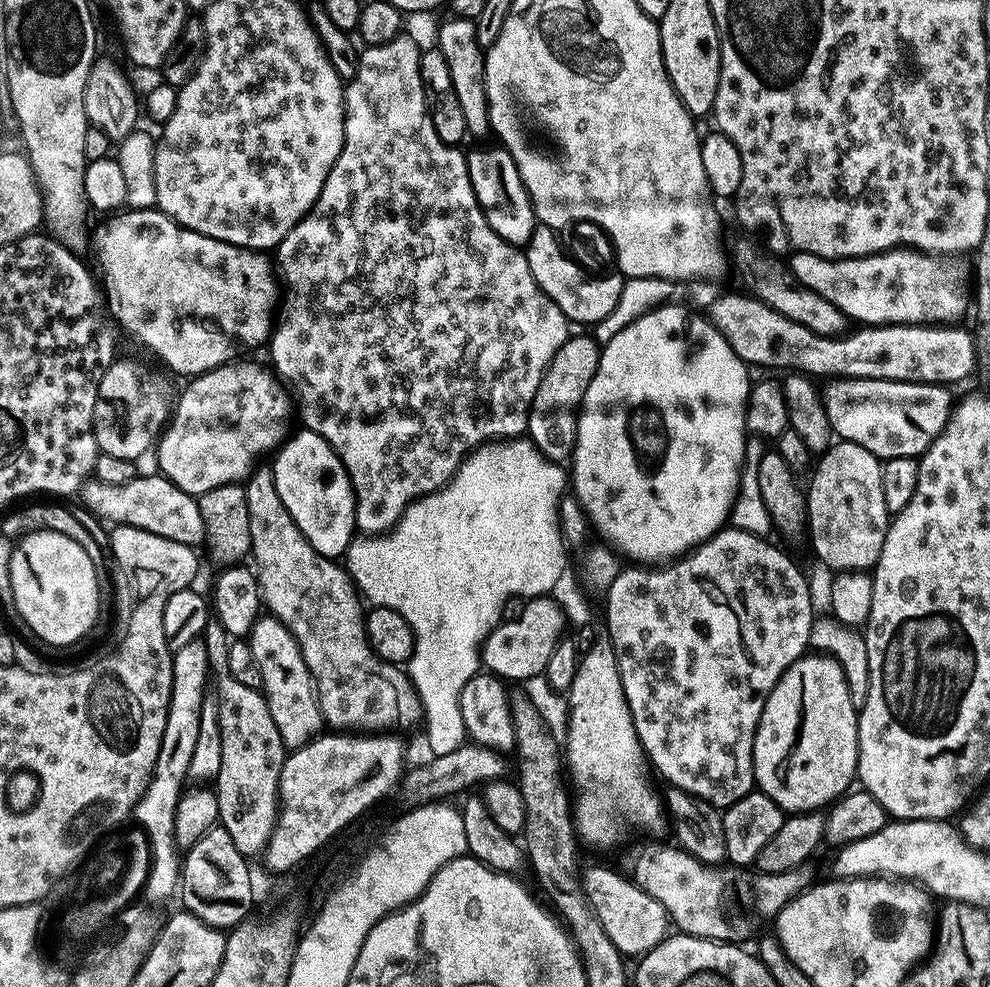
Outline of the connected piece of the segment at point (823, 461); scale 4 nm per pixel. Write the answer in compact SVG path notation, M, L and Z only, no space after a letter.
M849 440L833 443L832 447L817 460L820 461L816 464L816 473L813 474L812 481L806 484L808 506L806 532L812 535L812 548L816 551L815 559L821 560L826 566L840 574L875 569L882 554L890 523L886 494L882 490L884 469L881 461L877 460L874 454L870 454L870 450Z

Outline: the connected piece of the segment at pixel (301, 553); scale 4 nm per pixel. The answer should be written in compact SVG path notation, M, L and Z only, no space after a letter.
M253 471L247 477L244 493L250 510L251 555L256 556L255 567L263 603L267 611L285 623L299 641L306 666L315 678L323 719L332 723L336 730L400 730L396 728L406 727L412 720L412 712L421 711L416 687L403 667L378 658L368 645L368 638L364 635L366 608L360 605L362 596L351 576L341 565L340 568L336 565L339 563L335 559L318 554L300 533L286 506L282 506L282 498L278 498L271 471Z

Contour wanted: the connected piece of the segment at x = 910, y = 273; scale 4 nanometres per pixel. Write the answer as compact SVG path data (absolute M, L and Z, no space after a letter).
M892 248L888 252L873 252L870 256L857 256L851 260L827 260L822 258L818 254L810 254L809 252L798 252L791 257L790 260L790 271L793 276L796 277L797 281L803 287L809 288L812 292L818 293L822 298L826 298L839 312L844 313L845 317L849 321L860 320L861 325L871 326L874 324L926 324L929 326L940 326L945 322L956 322L960 315L964 311L969 311L970 300L968 300L964 294L964 280L960 277L960 272L956 268L951 268L948 265L947 259L931 255L927 252L917 252L910 248Z

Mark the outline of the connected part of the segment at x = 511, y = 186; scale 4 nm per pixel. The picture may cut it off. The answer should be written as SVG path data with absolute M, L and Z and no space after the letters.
M503 146L496 148L476 148L467 153L468 173L474 186L474 194L480 203L480 209L490 222L492 229L506 242L517 246L527 245L532 232L538 227L536 211L532 208L532 199L524 189L522 178L514 158Z

